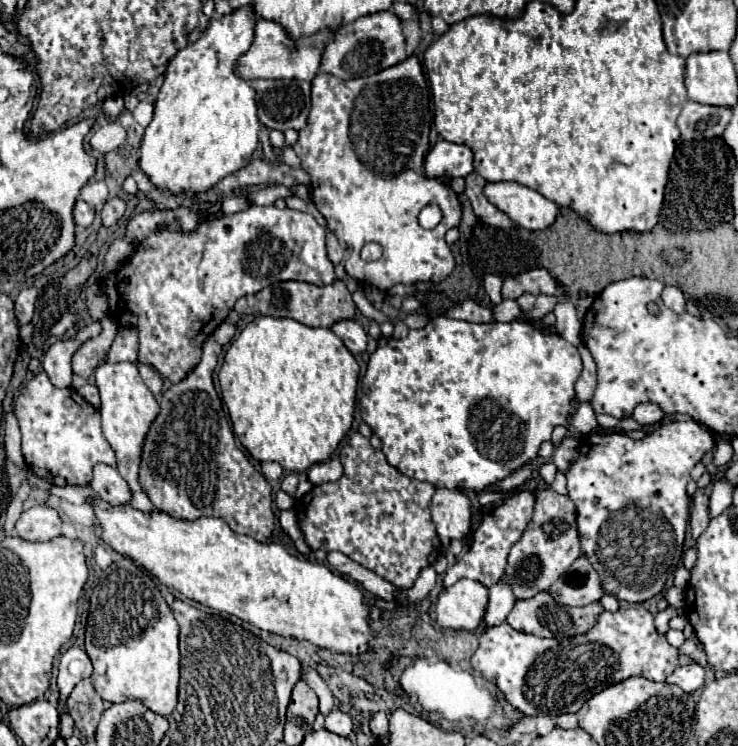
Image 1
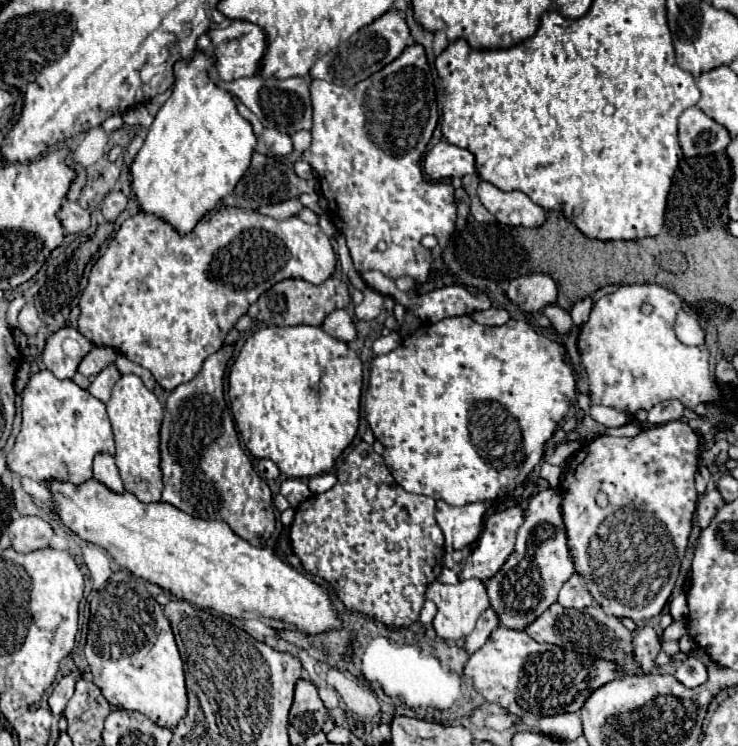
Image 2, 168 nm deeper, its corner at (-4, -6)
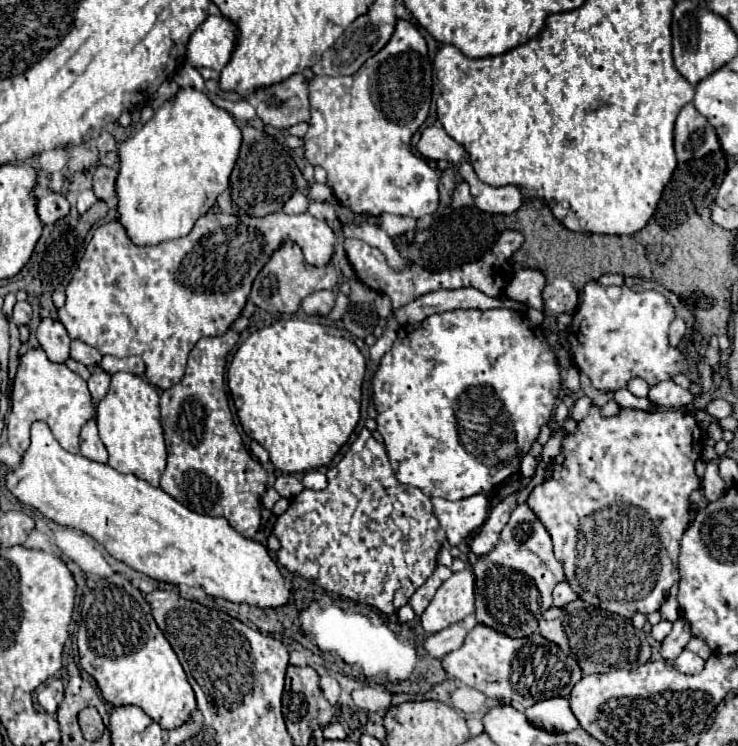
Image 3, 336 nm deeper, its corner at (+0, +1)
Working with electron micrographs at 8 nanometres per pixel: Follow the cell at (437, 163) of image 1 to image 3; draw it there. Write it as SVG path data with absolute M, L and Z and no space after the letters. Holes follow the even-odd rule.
M439 124L427 126L421 132L417 150L421 156L425 156L429 160L447 160L447 162L459 164L465 158L465 148L461 144L457 144Z

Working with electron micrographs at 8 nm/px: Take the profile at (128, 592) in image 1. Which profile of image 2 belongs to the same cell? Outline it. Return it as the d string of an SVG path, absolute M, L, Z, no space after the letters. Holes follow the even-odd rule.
M127 569L113 573L107 585L95 591L91 597L91 621L85 643L85 657L89 661L93 683L101 689L103 697L117 709L141 711L157 725L169 729L173 729L185 715L187 691L185 691L183 661L175 643L171 623L167 621L163 607L147 591L143 579L133 577Z

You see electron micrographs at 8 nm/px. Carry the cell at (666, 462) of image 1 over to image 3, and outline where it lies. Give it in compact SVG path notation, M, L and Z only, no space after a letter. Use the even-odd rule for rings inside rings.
M591 406L589 414L581 422L577 422L577 428L573 432L565 432L563 434L561 454L555 458L553 468L551 468L553 474L543 484L539 484L539 486L533 488L533 492L527 498L527 506L535 512L535 516L547 528L547 532L549 532L549 536L553 540L555 558L563 564L565 578L567 578L569 586L573 588L573 592L581 600L589 602L595 608L603 608L603 610L615 612L615 614L619 614L623 618L633 618L637 612L641 612L641 614L655 612L665 602L671 586L675 582L679 582L679 572L677 572L679 540L681 540L681 536L685 534L685 530L689 528L689 524L693 522L693 516L695 516L695 510L691 508L689 496L699 486L699 476L695 472L695 462L701 458L701 452L703 452L701 434L703 434L703 430L697 424L695 416L691 416L691 414L683 412L683 410L653 410L653 412L643 412L643 410L635 410L635 408L621 408L619 414L615 414L611 418L605 418L597 406Z

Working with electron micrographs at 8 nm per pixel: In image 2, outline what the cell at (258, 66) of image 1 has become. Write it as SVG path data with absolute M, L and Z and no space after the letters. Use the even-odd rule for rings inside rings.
M233 21L227 29L213 29L209 33L217 53L217 73L223 81L241 77L255 77L261 71L267 51L265 31L249 21ZM221 39L233 39L221 43Z

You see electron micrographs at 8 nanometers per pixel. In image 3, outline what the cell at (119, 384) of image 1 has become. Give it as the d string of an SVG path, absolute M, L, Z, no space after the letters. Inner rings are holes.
M117 372L111 376L111 388L97 406L99 436L109 452L107 464L123 474L137 474L151 486L159 486L159 478L165 470L165 440L159 416L159 394L145 378Z

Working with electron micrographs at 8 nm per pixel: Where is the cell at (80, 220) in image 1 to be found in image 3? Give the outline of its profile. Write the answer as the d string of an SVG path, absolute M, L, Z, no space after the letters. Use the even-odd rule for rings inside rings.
M45 194L37 198L37 216L43 224L53 224L69 214L69 202L61 194Z

